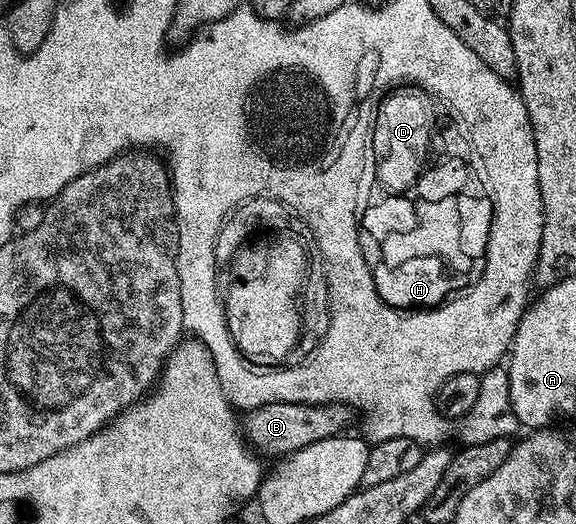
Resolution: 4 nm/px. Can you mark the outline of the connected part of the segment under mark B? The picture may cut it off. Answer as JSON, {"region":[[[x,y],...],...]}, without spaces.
{"region":[[[340,402],[330,404],[262,404],[262,408],[247,411],[242,418],[242,429],[248,445],[257,452],[287,456],[306,444],[318,444],[320,440],[339,438],[352,422],[354,411],[351,406]]]}

